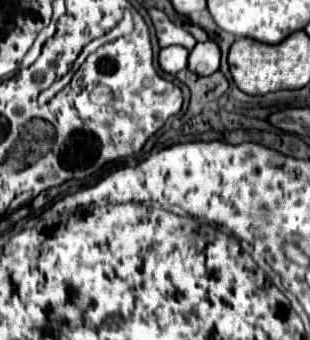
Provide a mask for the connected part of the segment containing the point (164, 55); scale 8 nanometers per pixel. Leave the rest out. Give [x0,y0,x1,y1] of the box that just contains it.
[160,45,190,75]

